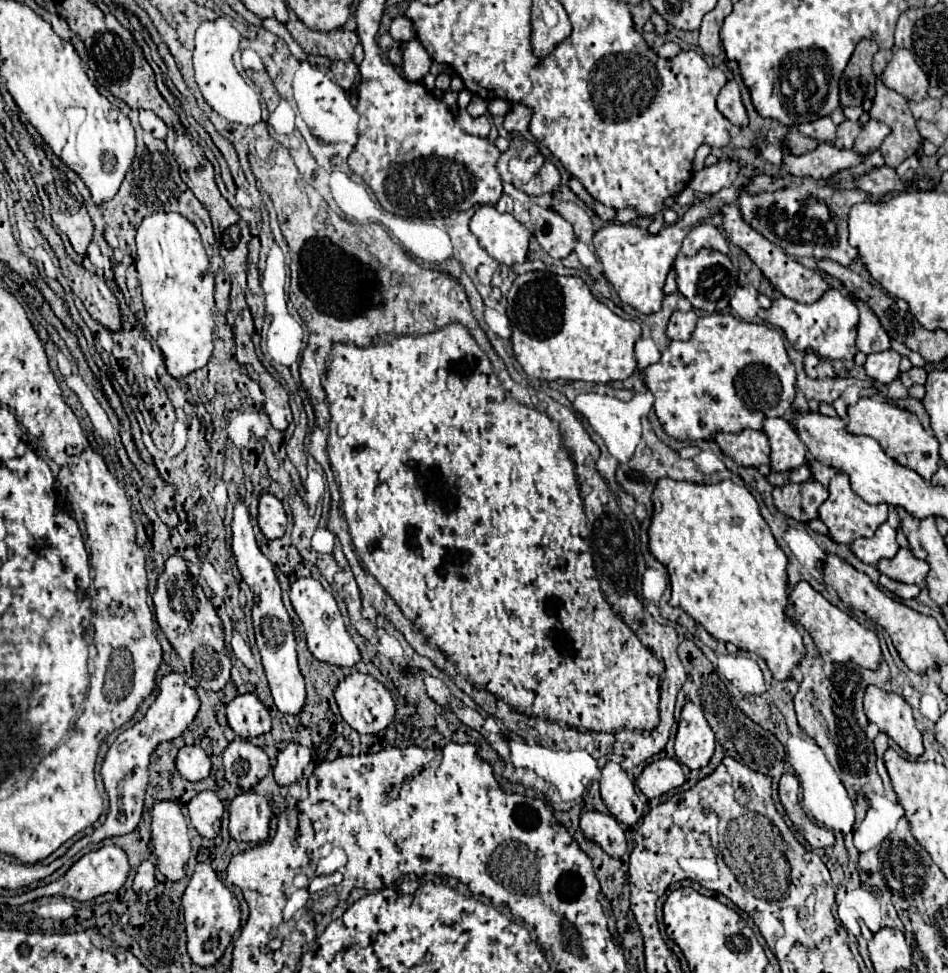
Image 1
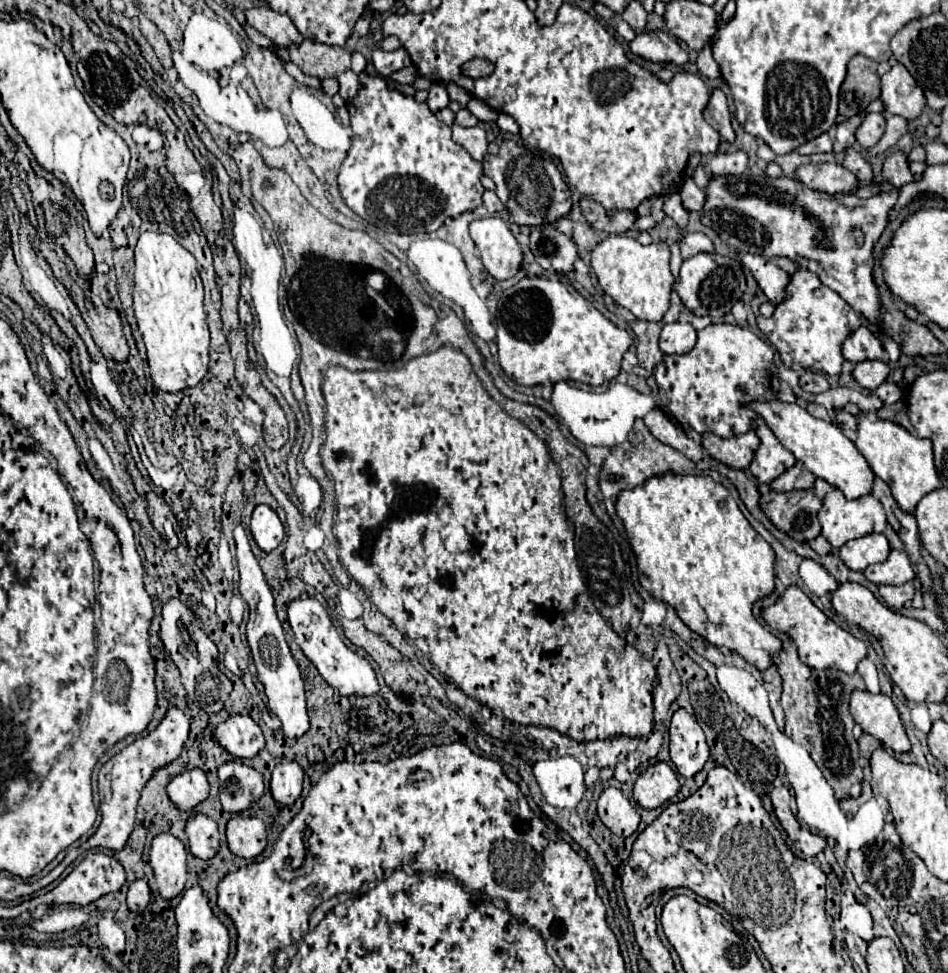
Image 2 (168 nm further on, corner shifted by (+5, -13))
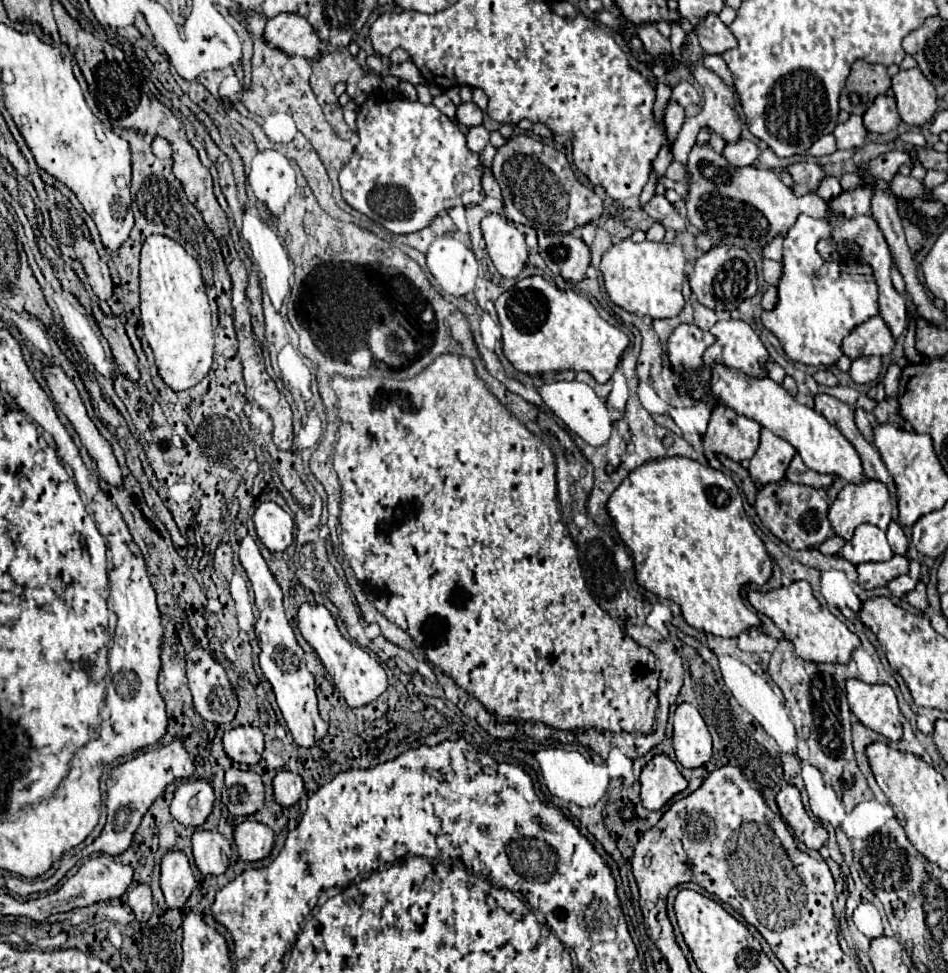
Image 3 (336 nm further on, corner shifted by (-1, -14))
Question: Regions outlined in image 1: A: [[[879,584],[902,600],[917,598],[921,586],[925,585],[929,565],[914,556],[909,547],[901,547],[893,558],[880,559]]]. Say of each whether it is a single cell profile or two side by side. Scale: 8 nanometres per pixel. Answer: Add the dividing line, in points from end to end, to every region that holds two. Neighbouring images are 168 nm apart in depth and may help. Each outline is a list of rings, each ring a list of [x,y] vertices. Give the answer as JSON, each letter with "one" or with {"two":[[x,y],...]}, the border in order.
{"A":{"two":[[880,573],[884,573],[898,581],[915,583],[920,587]]}}

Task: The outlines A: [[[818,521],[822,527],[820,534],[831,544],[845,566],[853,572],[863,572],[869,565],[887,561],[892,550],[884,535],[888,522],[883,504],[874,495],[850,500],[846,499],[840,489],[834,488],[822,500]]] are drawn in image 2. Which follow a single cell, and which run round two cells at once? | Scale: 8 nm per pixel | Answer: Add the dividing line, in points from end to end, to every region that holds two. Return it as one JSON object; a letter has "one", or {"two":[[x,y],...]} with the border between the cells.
{"A":{"two":[[883,534],[871,532],[859,538],[853,538],[845,542],[836,551]]}}

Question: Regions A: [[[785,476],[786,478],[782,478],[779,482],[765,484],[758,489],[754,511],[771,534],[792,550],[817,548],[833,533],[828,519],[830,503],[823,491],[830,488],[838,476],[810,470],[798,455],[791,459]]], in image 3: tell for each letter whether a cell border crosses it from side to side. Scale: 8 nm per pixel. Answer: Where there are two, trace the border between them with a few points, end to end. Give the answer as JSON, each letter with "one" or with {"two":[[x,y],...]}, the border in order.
{"A":{"two":[[785,479],[795,483],[812,485],[823,490]]}}

